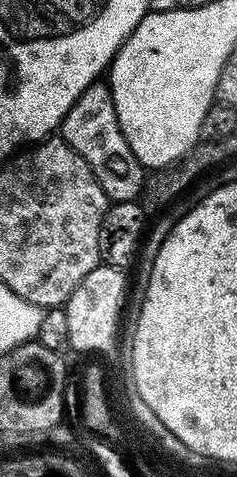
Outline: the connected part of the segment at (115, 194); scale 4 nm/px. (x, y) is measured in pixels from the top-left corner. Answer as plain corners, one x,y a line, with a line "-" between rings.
100,80
91,82
74,100
70,112
60,121
58,134
78,156
82,156
82,160
86,160
86,164
90,164
98,184
104,189
103,197
112,202
135,202
144,193
146,168
138,156
134,156
122,132
111,85
104,83
103,86
102,83

